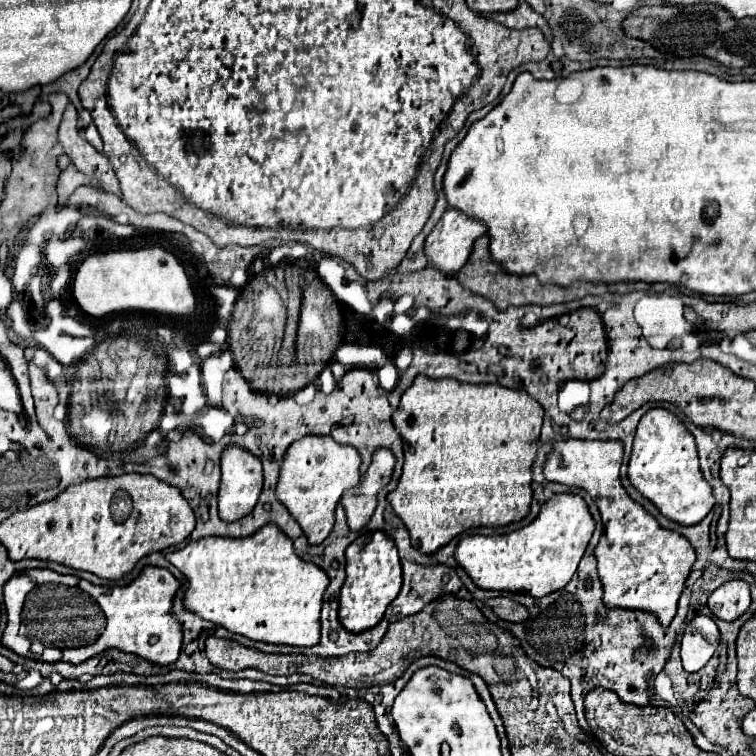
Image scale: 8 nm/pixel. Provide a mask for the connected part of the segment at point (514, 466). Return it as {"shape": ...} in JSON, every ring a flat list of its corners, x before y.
{"shape":[[418,375,414,379,414,383,402,393,396,413,392,413,392,423,394,423,396,431,400,433,400,437,404,439,404,467,402,467,398,487,392,493,388,493,388,501,394,509,394,513,404,521,404,525,410,533,412,545,420,553,434,553,436,549,446,545,452,537,460,535,462,531,466,531,470,527,500,527,500,525,508,525,508,523,514,523,514,521,520,521,526,517,530,501,532,501,532,461,534,461,536,449,538,449,536,443,540,437,542,417,544,417,542,405,536,403,534,399,530,399,524,391,506,389,496,383,476,385,476,383,462,383,458,379,430,379,426,375]]}

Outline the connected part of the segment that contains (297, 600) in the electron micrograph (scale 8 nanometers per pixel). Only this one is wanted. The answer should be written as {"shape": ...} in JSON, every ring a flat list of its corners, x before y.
{"shape":[[268,523,248,537,206,537,190,541,184,549,170,551,166,559,186,577,186,611,192,611,202,619,208,619,232,633,244,635,254,641,284,643,296,647,312,647,318,643,322,595,330,579,318,565,304,561,296,555,292,539,284,535,278,527,274,527,274,523]]}

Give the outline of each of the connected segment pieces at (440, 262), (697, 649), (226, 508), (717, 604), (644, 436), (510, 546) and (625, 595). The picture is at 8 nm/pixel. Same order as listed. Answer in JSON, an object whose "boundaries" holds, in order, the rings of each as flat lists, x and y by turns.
{"boundaries":[[[448,209,426,237,424,255,436,271,444,275,456,275,464,267,474,239,484,233,484,223,466,219,466,215]],[[696,615,682,637,682,663,684,669,694,673,700,671,716,653,720,643,720,631,712,617]],[[230,445,222,451,220,457,220,471,222,471,222,481,220,481,220,491,218,491,218,513,222,521,238,521,240,517,248,515,262,491,262,463,256,455,250,451]],[[732,579,720,585,708,599,710,611,724,621,738,619,750,607,750,587,742,579]],[[660,407,646,411,638,423,628,463,628,479,664,517,678,521,680,525,700,523,714,505,712,487,706,483,698,465,694,437,670,411]],[[554,493,540,507,536,519,518,531,462,537,456,545,454,559,480,589,514,591,540,599,562,589,572,579,594,533,594,525,588,505,580,495]],[[556,441,552,443,542,473,548,481,588,491,600,509,604,533,594,555,608,607,642,609,654,613,660,623,670,625,696,555,686,537,660,527,658,521,626,493,618,475,622,453,622,443,618,441]]]}

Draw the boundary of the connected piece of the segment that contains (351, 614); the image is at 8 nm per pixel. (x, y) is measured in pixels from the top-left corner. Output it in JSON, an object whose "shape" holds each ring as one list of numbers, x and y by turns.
{"shape":[[366,531,346,549,346,581,340,589,340,623,352,631,360,633,374,627,392,599,402,587,402,563,398,559,398,549,384,531]]}

